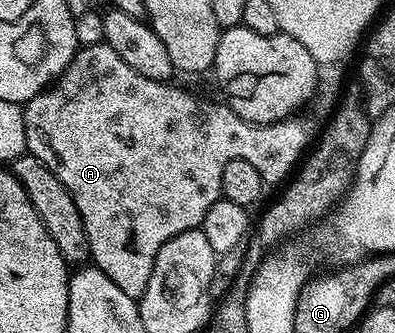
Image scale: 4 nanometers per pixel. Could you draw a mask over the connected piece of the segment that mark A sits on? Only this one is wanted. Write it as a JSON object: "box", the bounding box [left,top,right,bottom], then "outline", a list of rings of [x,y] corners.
{"box":[23,43,314,301],"outline":[[[95,43],[89,47],[80,47],[56,82],[39,91],[30,102],[23,104],[27,154],[38,157],[38,161],[42,161],[42,165],[46,165],[46,169],[50,169],[50,173],[54,173],[54,177],[58,177],[58,181],[66,185],[82,219],[91,262],[102,273],[106,273],[106,277],[110,277],[110,281],[114,281],[114,285],[118,285],[118,289],[122,289],[126,297],[137,301],[146,291],[150,273],[154,269],[154,261],[158,257],[158,249],[162,249],[162,245],[166,245],[166,241],[170,241],[170,237],[174,237],[179,231],[197,230],[200,222],[206,217],[206,209],[210,209],[210,205],[214,205],[214,201],[221,198],[220,182],[222,169],[226,169],[226,161],[250,161],[250,165],[258,169],[265,184],[283,184],[293,174],[294,168],[301,162],[302,156],[309,150],[314,139],[311,125],[300,119],[301,117],[279,119],[276,123],[247,123],[242,117],[238,117],[238,113],[228,108],[227,102],[207,103],[206,100],[199,99],[198,96],[191,95],[174,84],[172,81],[150,81],[150,77],[142,77],[142,73],[130,69],[130,65],[126,65],[126,61],[122,61],[122,57],[118,57],[118,53],[114,53],[114,49],[110,49],[108,43]]]}

